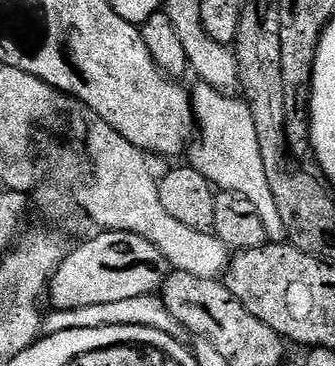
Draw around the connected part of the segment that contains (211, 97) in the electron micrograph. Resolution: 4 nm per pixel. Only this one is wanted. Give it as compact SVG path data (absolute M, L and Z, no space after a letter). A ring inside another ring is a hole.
M198 84L192 90L192 107L196 123L196 141L189 147L188 162L196 172L203 174L218 190L227 190L233 194L244 196L249 200L264 224L267 239L274 244L286 242L284 224L280 221L280 211L276 208L276 200L272 197L272 188L268 188L268 176L264 172L264 159L260 156L260 143L256 136L256 123L252 121L252 112L241 97L230 92L223 92L205 84Z

